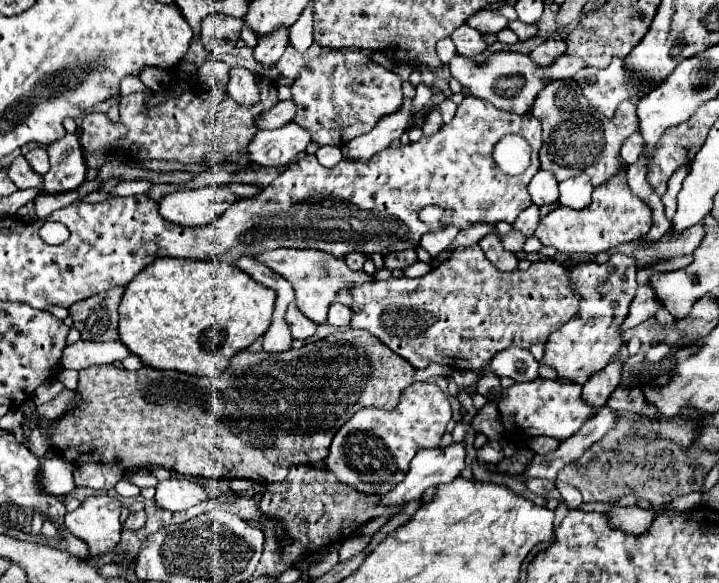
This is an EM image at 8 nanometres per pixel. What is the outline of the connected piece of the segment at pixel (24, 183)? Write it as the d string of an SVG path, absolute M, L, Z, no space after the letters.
M19 156L11 166L9 166L9 174L11 174L11 180L13 184L19 188L19 190L25 190L25 188L41 188L43 186L43 176L35 174L27 162L23 162L23 156Z

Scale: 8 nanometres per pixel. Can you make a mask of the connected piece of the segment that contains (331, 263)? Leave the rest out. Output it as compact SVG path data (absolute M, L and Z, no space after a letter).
M279 248L269 250L257 256L257 262L269 266L275 274L287 278L295 290L295 302L297 308L315 324L327 322L327 310L333 302L337 302L339 290L349 290L355 284L373 282L373 276L365 272L353 272L343 258L335 258L321 250L291 250L291 248Z

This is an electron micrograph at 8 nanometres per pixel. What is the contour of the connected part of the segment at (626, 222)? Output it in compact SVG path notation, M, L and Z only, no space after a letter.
M621 164L619 174L603 182L599 188L593 190L593 200L583 210L573 208L555 208L547 216L541 218L535 236L541 240L543 246L553 246L559 252L567 254L599 254L609 248L615 248L625 242L641 240L653 226L653 212L639 196L631 192L627 186L627 166Z

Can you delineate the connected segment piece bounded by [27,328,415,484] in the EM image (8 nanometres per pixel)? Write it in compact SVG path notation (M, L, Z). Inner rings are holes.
M345 330L345 332L337 332L333 336L327 336L325 340L313 342L313 344L305 344L299 350L289 350L289 352L281 352L281 354L269 354L269 352L249 352L243 350L237 356L233 356L229 368L217 376L217 378L199 378L199 376L191 376L191 374L183 374L183 372L171 372L171 370L153 370L153 368L139 368L135 372L129 372L125 368L117 368L117 366L91 366L87 370L79 372L79 388L77 388L77 396L75 402L55 420L51 420L47 426L35 426L29 432L27 438L27 448L35 454L35 456L43 456L49 450L55 450L63 460L81 466L81 464L89 464L89 462L101 462L101 464L109 464L109 462L117 462L125 472L133 472L133 470L149 470L149 468L165 468L165 470L173 470L181 476L205 476L211 480L235 480L235 478L243 478L243 480L251 480L251 482L259 482L259 484L269 484L269 482L281 482L285 480L291 464L317 464L319 460L325 460L329 454L329 444L335 436L335 432L349 420L353 418L355 412L363 410L363 408L383 408L383 410L393 410L399 404L399 396L401 392L413 384L413 374L415 368L399 358L393 350L389 350L379 338L367 334L365 330ZM83 388L89 394L95 396L83 396Z

